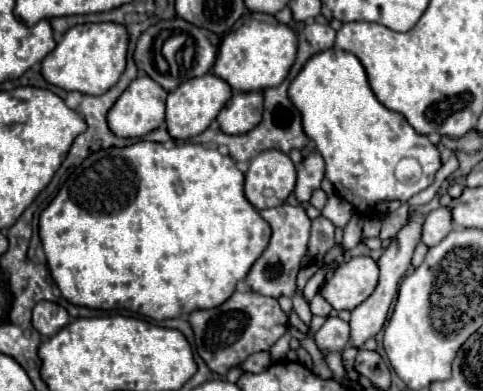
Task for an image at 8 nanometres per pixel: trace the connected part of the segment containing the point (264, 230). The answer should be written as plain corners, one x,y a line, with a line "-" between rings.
136,142
126,148
108,148
90,154
62,184
56,198
40,214
40,240
46,254
46,264
52,280
56,282
60,294
74,306
86,306
96,310
130,310
152,320
176,318
180,314
190,314
196,310
216,308
236,290
238,280
246,278
250,266
264,252
270,240
270,226
260,214
250,206
244,196
244,174
236,168
236,162
230,156
220,154
216,148
206,148
202,144
178,144
164,148
156,142

